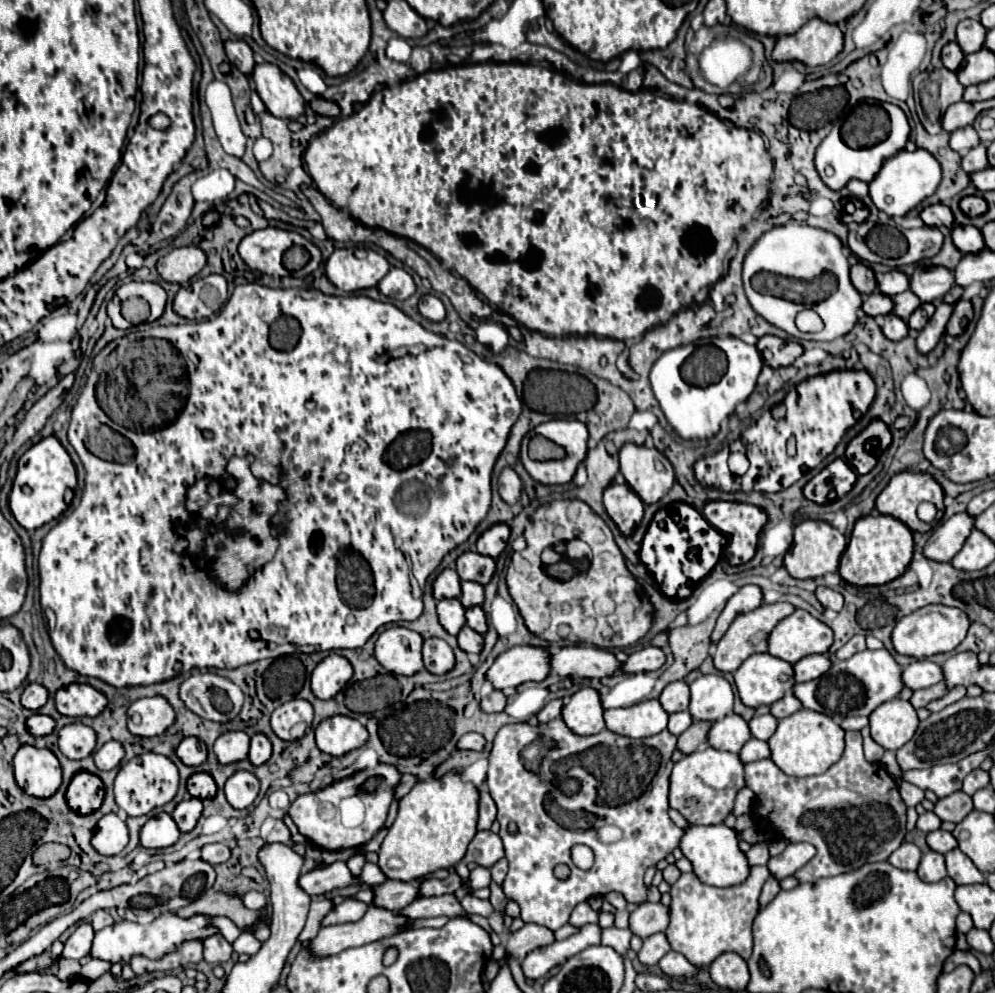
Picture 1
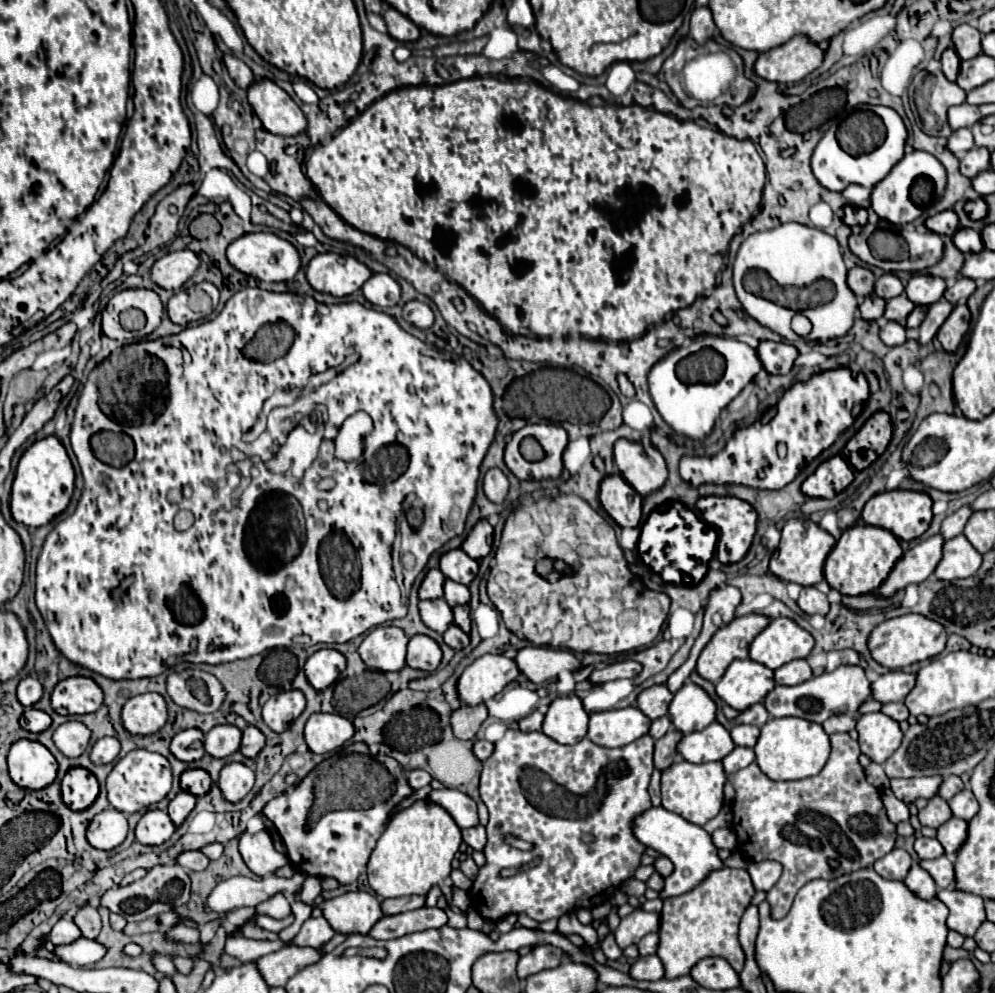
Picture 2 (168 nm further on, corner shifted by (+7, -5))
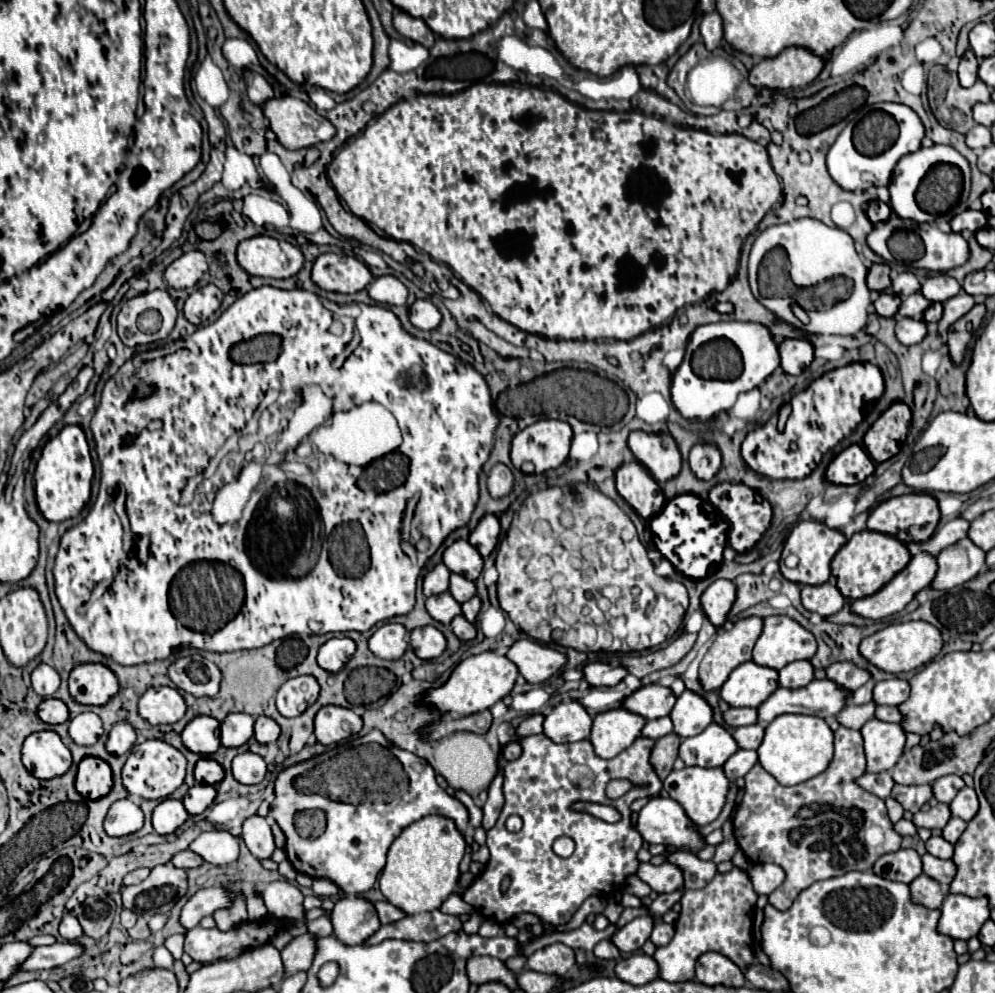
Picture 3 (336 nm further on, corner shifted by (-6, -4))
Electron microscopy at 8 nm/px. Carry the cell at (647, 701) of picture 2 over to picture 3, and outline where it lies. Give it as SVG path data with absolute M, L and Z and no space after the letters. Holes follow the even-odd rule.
M659 683L645 685L637 691L633 691L629 697L623 699L623 709L637 713L645 719L659 719L671 713L677 697L669 687L663 687Z

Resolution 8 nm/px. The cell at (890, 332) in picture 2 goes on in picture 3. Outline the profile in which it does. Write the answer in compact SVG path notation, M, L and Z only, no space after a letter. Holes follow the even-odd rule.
M905 317L903 321L897 323L897 339L903 345L917 345L923 341L923 337L927 335L927 323L925 321L917 321L911 317Z

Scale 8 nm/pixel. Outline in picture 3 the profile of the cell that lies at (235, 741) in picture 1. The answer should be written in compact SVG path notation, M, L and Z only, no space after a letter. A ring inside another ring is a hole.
M229 713L221 721L221 743L225 747L241 747L253 737L255 719L247 713Z

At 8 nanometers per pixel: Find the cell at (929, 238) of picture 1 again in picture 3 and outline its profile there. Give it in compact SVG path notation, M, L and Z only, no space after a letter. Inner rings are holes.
M917 225L917 235L925 251L909 263L913 269L949 271L969 259L969 243L959 233L941 233L933 225Z

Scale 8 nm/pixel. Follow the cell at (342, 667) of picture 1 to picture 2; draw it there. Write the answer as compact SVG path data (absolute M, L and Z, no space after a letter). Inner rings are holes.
M328 648L314 652L304 664L306 678L316 692L322 692L334 686L334 682L338 680L344 668L346 668L346 658L340 652L328 650Z

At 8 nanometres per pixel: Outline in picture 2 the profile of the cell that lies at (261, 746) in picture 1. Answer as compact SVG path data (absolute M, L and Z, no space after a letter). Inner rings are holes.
M248 726L246 730L244 730L244 736L242 736L242 746L240 746L240 752L246 756L246 758L256 758L260 752L262 752L262 748L264 748L264 734L258 730L258 728L254 728L254 726Z

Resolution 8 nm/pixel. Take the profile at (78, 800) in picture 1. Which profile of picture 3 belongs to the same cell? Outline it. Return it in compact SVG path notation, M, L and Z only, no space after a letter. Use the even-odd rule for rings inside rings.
M85 757L79 763L75 787L85 799L105 797L113 787L113 775L109 763L99 757Z

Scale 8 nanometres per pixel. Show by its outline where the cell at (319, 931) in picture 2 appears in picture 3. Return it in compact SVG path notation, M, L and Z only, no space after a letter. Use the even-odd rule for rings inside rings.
M305 933L301 937L295 937L283 951L281 951L281 959L283 959L283 969L285 969L285 977L297 973L297 971L307 971L311 967L311 957L315 953L315 939L313 935Z

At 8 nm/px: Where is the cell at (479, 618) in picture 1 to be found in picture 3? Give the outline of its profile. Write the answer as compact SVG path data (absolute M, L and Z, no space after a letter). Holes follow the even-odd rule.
M475 595L475 597L471 597L469 601L465 601L461 607L463 607L463 617L465 617L467 621L475 623L475 617L477 617L477 613L479 613L479 609L481 609L481 599Z

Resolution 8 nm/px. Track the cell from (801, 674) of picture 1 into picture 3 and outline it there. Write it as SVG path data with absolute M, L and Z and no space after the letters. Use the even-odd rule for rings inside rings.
M793 661L779 671L779 685L789 689L805 687L813 681L813 665L809 661Z

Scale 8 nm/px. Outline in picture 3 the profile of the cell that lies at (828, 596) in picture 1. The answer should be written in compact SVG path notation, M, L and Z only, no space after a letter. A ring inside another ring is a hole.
M821 583L821 585L805 585L801 589L801 601L803 607L811 613L819 613L821 617L829 617L837 613L845 599L839 593L839 589L831 583Z

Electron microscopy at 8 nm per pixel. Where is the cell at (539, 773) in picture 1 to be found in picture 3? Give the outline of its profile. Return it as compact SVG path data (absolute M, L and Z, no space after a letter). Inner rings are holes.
M531 735L519 743L523 747L523 755L505 765L505 785L503 785L505 805L503 805L503 811L501 811L495 827L487 831L487 847L491 849L491 861L483 869L483 873L477 875L477 879L463 891L461 899L465 903L469 903L477 913L481 913L487 919L497 921L497 923L509 921L519 913L533 913L545 923L561 925L561 923L567 923L571 919L571 915L581 907L581 903L587 897L591 897L591 895L607 897L607 895L611 895L613 889L619 889L623 885L627 875L635 873L635 869L639 865L637 851L641 849L643 839L631 827L631 821L629 821L631 809L629 807L635 799L657 797L659 791L663 789L659 777L655 777L655 773L651 773L651 763L649 763L649 755L651 755L655 741L645 739L645 737L637 737L631 747L627 747L625 751L621 751L613 759L595 757L589 741L557 745L551 739L547 739L545 735ZM611 779L627 779L629 783L633 783L633 789L629 789L619 799L609 799L605 795L605 787ZM573 801L593 801L593 803L611 805L621 813L621 819L617 823L605 823L605 821L595 819L587 813L571 811L569 805ZM507 813L517 813L523 819L523 829L519 833L509 833L505 829ZM561 835L567 835L575 841L575 851L567 859L553 853L553 841ZM503 877L509 877L509 881L511 881L507 893L501 893Z

